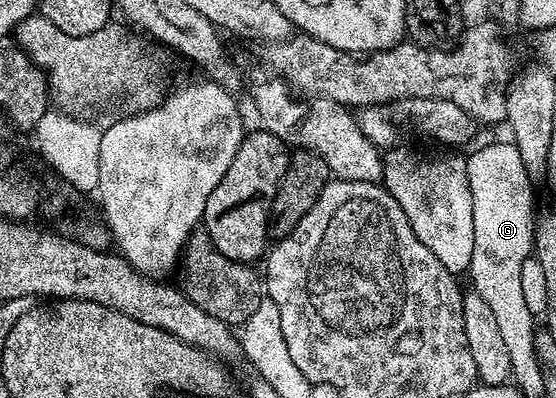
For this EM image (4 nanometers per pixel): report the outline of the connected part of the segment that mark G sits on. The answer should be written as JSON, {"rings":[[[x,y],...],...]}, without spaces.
{"rings":[[[509,140],[479,147],[473,155],[468,155],[465,167],[471,184],[471,200],[475,216],[475,252],[471,256],[467,274],[468,277],[473,277],[472,289],[477,290],[479,296],[483,296],[483,300],[487,300],[488,306],[495,311],[495,321],[499,323],[501,335],[507,343],[507,352],[511,352],[511,364],[516,377],[525,378],[529,370],[536,371],[539,366],[533,347],[535,316],[523,300],[521,283],[523,262],[533,254],[534,183],[527,170],[523,168],[523,156],[519,156],[519,148]]]}

